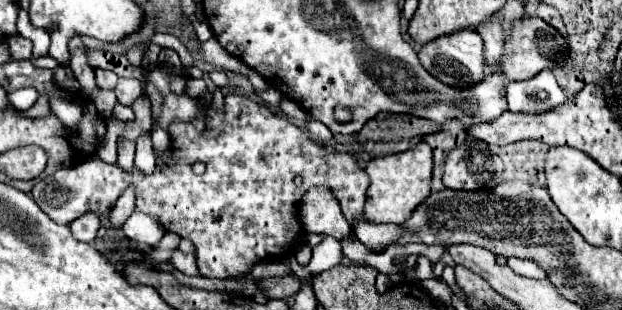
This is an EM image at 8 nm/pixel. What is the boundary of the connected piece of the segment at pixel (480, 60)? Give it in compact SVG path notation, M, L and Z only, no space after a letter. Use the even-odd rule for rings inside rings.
M458 30L456 34L446 34L444 38L434 38L418 52L422 66L434 74L438 80L450 86L472 86L484 78L484 44L476 30Z

